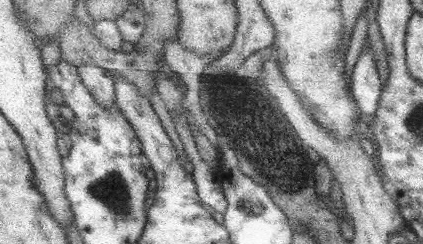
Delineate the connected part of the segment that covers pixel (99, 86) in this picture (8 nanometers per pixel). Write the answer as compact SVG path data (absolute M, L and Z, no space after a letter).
M83 65L78 67L83 84L95 96L95 101L105 109L115 105L116 77L113 73L99 66Z

